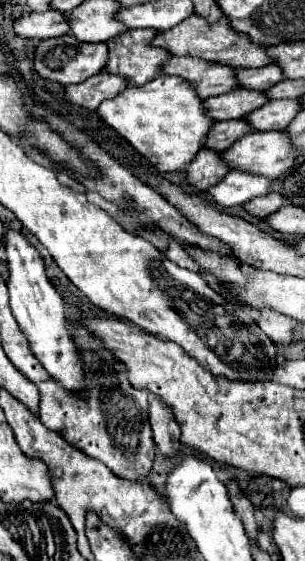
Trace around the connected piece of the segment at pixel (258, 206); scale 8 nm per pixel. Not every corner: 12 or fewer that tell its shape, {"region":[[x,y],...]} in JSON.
{"region":[[279,193],[255,197],[255,201],[243,203],[249,215],[265,219],[285,203]]}

